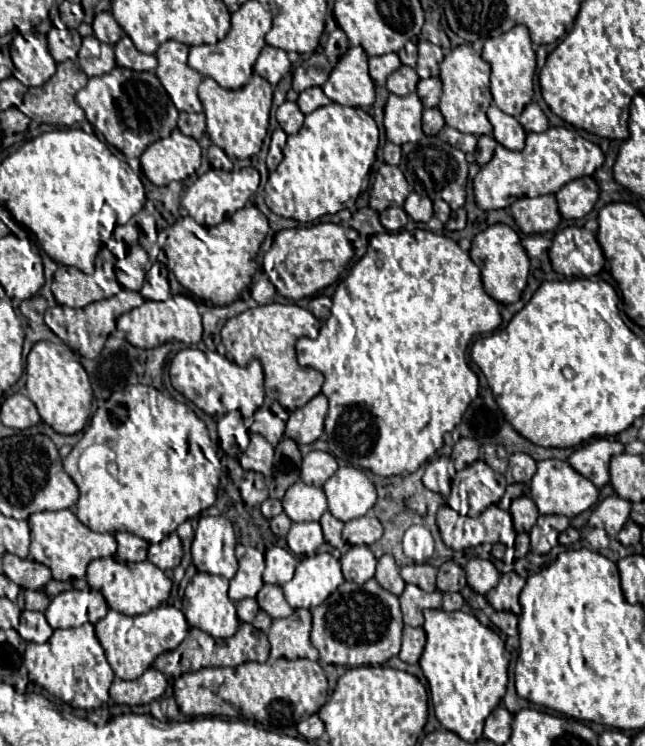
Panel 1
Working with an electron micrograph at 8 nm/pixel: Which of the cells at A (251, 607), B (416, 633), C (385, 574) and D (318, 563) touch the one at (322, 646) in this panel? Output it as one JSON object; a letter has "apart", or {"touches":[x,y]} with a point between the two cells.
{"A":"apart","B":{"touches":[401,640]},"C":{"touches":[384,588]},"D":{"touches":[327,598]}}

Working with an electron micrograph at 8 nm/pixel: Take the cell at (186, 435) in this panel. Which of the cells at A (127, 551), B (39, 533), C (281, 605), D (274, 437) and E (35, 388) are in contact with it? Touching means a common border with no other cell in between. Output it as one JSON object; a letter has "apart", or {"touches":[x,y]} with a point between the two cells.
{"A":{"touches":[134,534]},"B":{"touches":[88,526]},"C":"apart","D":"apart","E":{"touches":[89,420]}}

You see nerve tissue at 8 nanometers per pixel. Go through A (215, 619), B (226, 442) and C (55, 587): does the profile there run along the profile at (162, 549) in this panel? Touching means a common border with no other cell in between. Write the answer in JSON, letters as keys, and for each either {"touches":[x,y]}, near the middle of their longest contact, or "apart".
{"A":"apart","B":"apart","C":"apart"}

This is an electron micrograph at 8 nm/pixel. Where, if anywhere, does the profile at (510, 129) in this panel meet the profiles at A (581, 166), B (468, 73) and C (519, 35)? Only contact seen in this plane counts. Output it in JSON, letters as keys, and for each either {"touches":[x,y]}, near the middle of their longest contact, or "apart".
{"A":{"touches":[514,150]},"B":{"touches":[489,120]},"C":{"touches":[504,112]}}

